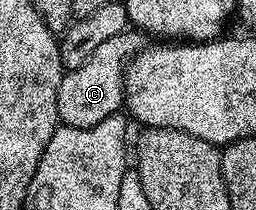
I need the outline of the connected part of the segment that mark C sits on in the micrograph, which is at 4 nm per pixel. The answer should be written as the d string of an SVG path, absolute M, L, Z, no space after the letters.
M126 28L119 36L111 36L107 44L99 44L93 55L79 68L62 73L57 97L57 117L64 125L87 128L118 113L125 101L125 67L147 45L147 38L136 28Z

